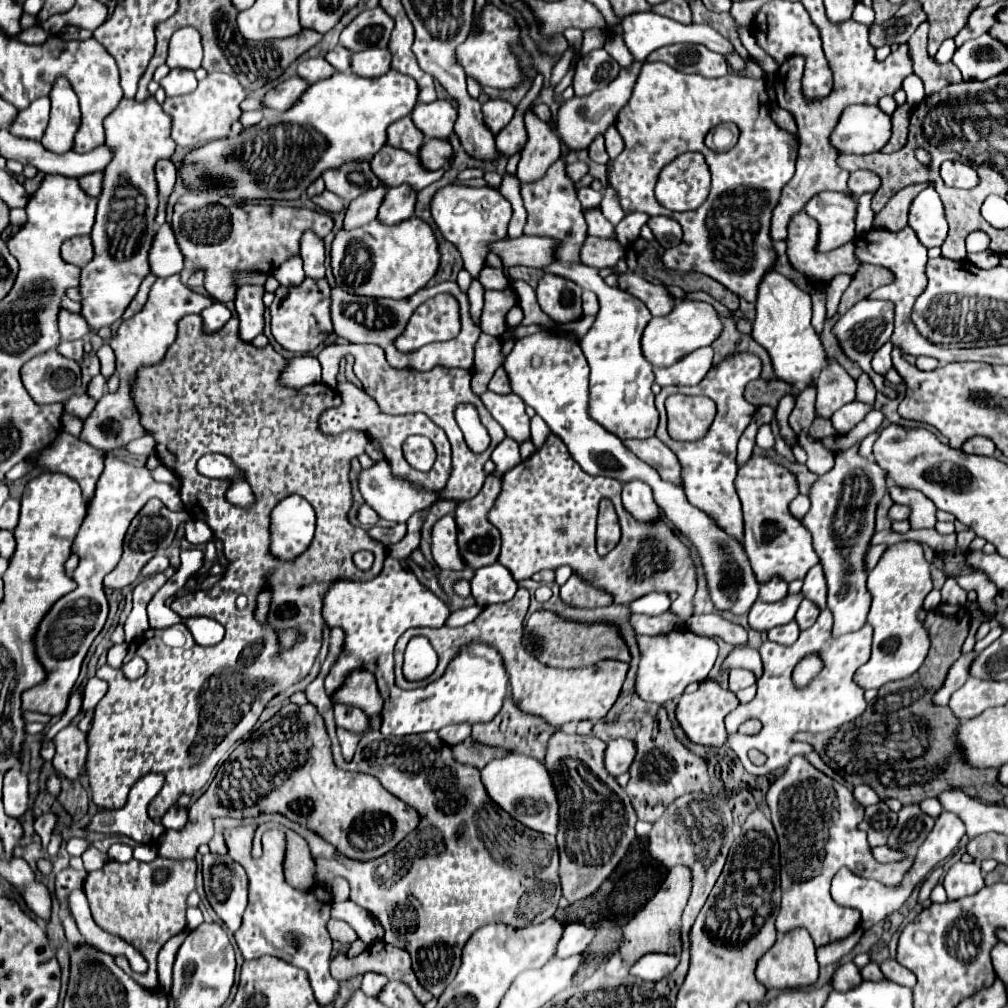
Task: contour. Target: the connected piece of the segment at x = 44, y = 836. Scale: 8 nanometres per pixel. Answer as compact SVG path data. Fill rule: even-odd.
M47 813L47 815L41 815L35 819L35 831L37 835L41 837L41 847L45 849L49 839L51 839L51 833L55 829L55 823L57 823L57 817L53 813Z

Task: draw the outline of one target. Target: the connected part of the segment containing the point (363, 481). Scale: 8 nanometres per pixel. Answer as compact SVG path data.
M381 461L371 469L363 469L361 477L359 477L359 489L361 489L361 495L367 501L367 505L371 505L379 513L381 519L387 519L393 523L405 523L413 513L429 507L433 501L439 499L437 493L433 493L433 491L423 491L423 489L413 487L409 481L395 479L391 475L391 467L387 461Z

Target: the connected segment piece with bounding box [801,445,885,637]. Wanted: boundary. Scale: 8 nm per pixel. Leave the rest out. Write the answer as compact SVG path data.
M859 445L835 455L835 467L831 473L821 475L809 491L811 509L803 517L803 525L813 535L813 547L823 565L829 597L827 607L833 613L833 637L859 631L867 621L867 609L871 595L865 587L865 565L863 555L869 547L869 539L875 529L875 509L885 493L883 471L873 461L859 457Z

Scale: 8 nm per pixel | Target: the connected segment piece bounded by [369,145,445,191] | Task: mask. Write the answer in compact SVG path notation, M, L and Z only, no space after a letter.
M383 145L383 149L375 153L369 165L385 187L397 187L407 183L415 191L421 191L423 187L431 185L433 181L441 179L441 175L445 173L445 169L425 171L419 165L417 155L411 155L403 149L395 149L389 145Z

